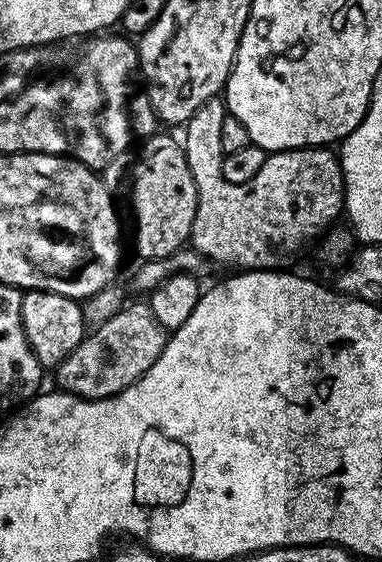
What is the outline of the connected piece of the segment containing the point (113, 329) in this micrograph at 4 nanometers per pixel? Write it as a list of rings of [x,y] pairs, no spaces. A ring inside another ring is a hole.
[[[148,301],[126,305],[115,317],[108,318],[86,333],[85,339],[55,368],[56,385],[80,398],[110,398],[126,390],[159,360],[167,341],[167,331],[155,320]]]

